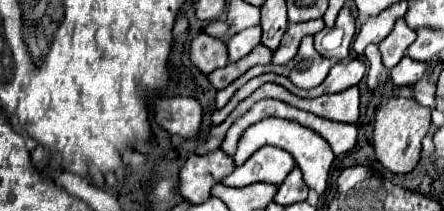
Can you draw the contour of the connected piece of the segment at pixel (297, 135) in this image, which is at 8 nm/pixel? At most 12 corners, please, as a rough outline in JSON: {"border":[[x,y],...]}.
{"border":[[286,119],[258,121],[234,153],[242,165],[258,147],[288,151],[306,185],[326,191],[334,153],[322,135]]}

